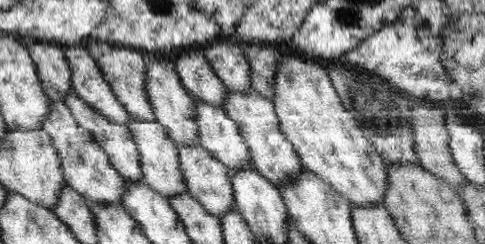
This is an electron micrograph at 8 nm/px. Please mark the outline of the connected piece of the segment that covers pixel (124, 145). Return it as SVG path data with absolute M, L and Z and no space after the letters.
M74 90L69 91L67 96L65 105L69 107L74 119L81 127L93 134L93 139L105 150L111 160L111 165L125 179L125 182L133 182L133 184L143 183L144 176L143 169L139 165L139 150L135 146L135 140L133 140L130 129L125 125L112 123L107 117L93 110L87 103L83 102L83 99L79 98L79 95Z

